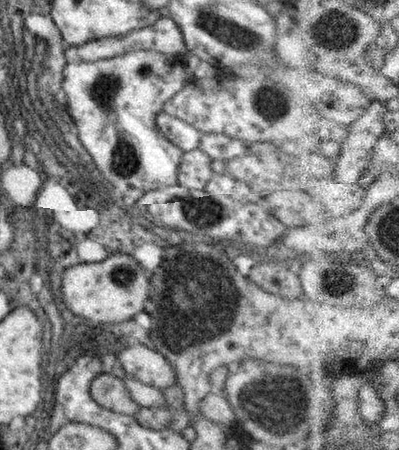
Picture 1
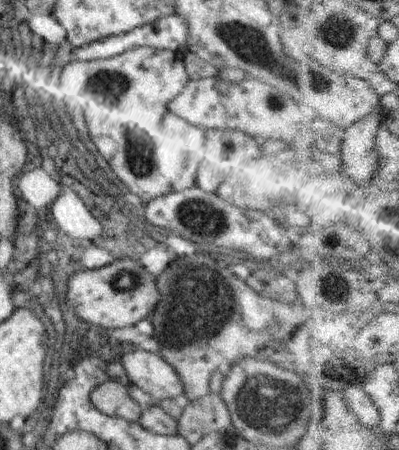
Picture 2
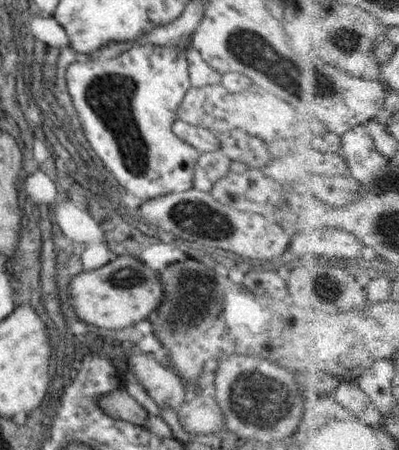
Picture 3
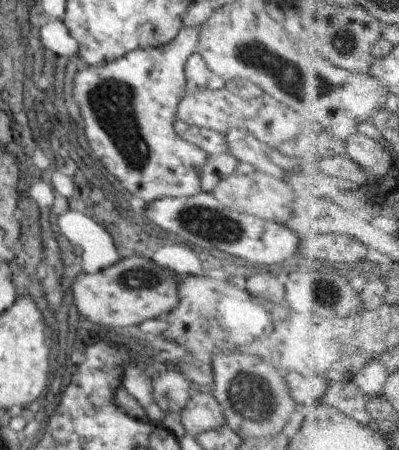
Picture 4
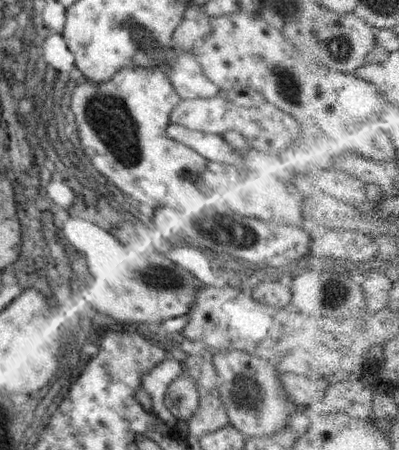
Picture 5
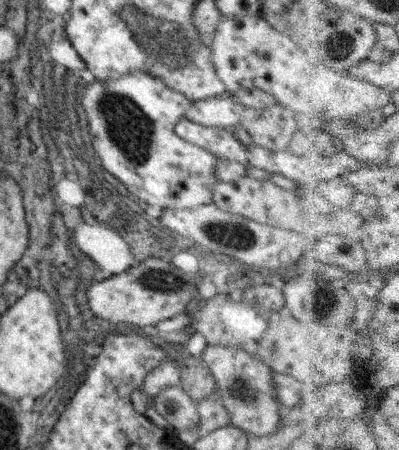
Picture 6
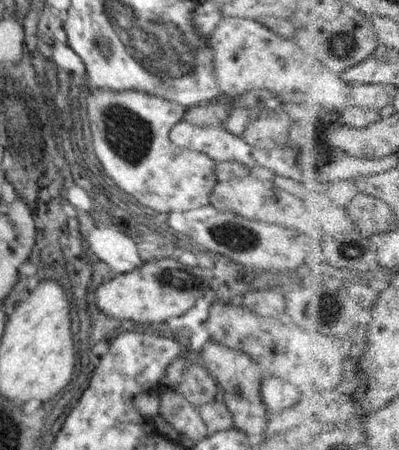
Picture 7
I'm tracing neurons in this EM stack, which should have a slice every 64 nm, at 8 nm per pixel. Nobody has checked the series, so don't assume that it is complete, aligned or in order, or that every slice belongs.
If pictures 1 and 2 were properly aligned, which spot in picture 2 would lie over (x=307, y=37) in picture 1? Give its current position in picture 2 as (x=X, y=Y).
(x=309, y=33)

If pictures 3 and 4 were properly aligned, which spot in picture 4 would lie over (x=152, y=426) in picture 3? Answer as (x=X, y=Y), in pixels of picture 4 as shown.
(x=147, y=419)

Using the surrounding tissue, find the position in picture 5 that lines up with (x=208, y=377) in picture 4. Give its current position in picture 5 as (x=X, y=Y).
(x=213, y=377)

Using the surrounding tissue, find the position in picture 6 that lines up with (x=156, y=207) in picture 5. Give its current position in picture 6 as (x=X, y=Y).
(x=159, y=204)

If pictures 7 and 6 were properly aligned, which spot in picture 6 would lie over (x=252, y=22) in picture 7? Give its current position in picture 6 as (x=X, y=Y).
(x=254, y=22)

